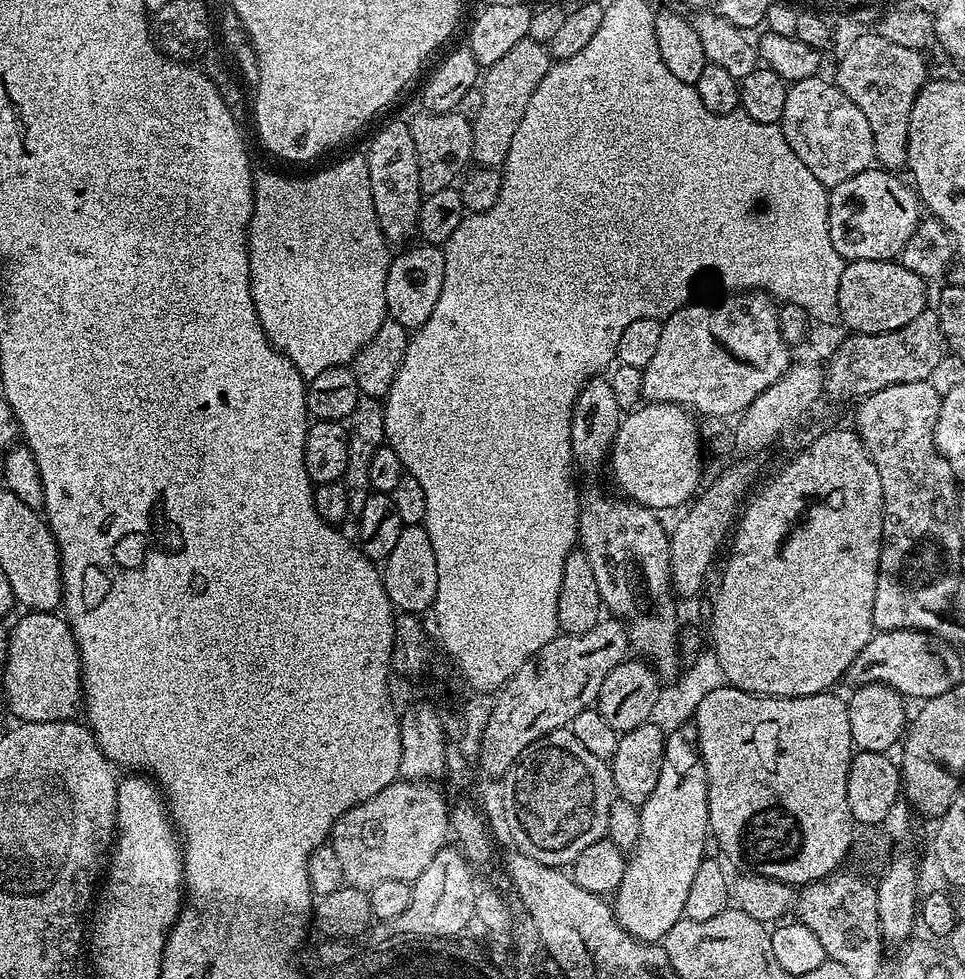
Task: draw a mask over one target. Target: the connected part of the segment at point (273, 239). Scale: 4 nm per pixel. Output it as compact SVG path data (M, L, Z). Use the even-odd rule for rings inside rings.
M367 155L348 156L345 160L340 160L337 164L322 169L317 176L308 176L305 180L291 180L290 177L279 176L276 172L257 171L252 182L252 197L254 206L248 227L250 294L254 298L254 310L258 314L258 322L262 326L266 338L277 352L280 352L299 370L305 381L322 374L322 370L330 370L330 366L351 365L358 350L362 350L362 346L366 346L366 342L370 342L370 338L374 338L374 334L378 334L378 326L382 326L382 322L388 316L386 274L390 259L390 245L378 226L378 214L374 214L374 194L370 194L370 170Z

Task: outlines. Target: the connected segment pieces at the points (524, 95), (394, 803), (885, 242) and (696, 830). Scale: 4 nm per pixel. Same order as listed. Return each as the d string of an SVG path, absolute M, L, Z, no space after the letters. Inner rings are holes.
M531 38L517 42L498 62L487 65L479 85L482 94L482 110L472 120L472 160L481 168L499 169L510 152L510 138L526 114L530 94L538 90L538 82L546 78L552 69L554 57L547 44L539 44Z
M398 779L338 818L330 843L334 854L338 854L347 887L367 892L380 882L415 882L422 870L434 862L434 854L450 840L448 797L434 785Z
M879 166L838 182L828 193L830 242L845 260L896 260L919 226L922 201L907 179L899 180L897 173Z
M689 722L669 731L664 738L662 771L654 785L654 794L639 805L641 833L638 834L636 847L631 850L624 865L622 882L614 893L614 911L616 923L634 938L649 942L663 941L664 936L679 920L685 919L686 897L698 866L706 859L703 844L710 835L708 826L708 779L706 766L700 757L700 748L696 744L696 725Z

